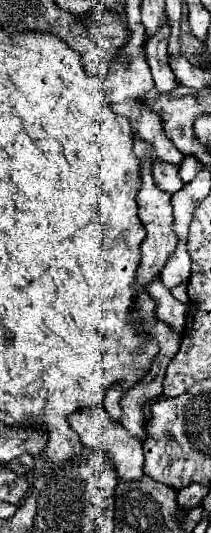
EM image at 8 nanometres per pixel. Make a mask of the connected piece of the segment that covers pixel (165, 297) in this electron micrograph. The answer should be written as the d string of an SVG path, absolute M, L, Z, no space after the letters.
M160 279L152 281L152 285L148 285L148 291L158 305L156 307L156 317L160 321L164 321L166 325L170 325L176 333L182 333L187 318L187 304L176 301L172 297L172 293L162 285Z

